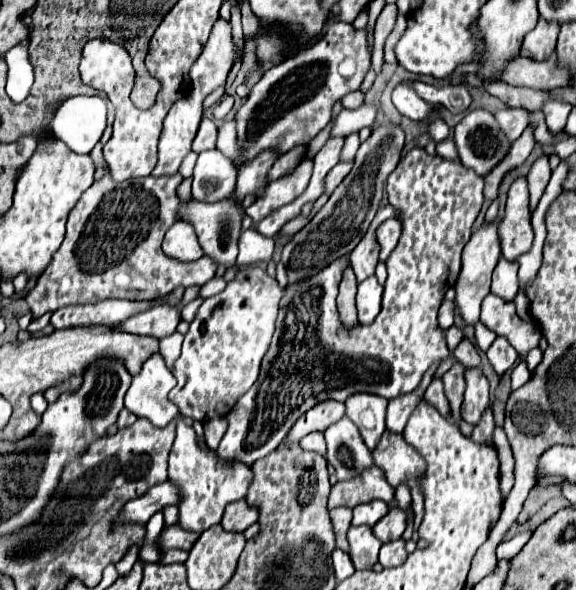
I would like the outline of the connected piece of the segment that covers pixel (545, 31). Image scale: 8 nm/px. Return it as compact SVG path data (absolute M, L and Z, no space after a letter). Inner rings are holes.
M540 18L536 28L526 34L526 38L522 42L522 48L526 52L530 52L534 60L540 62L556 50L558 32L560 32L560 26L556 22L546 22L544 18Z

